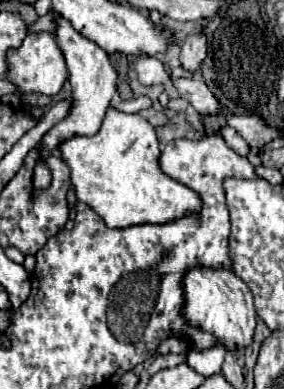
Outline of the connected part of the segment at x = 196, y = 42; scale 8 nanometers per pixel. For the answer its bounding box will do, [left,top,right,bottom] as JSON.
[181,30,207,72]

